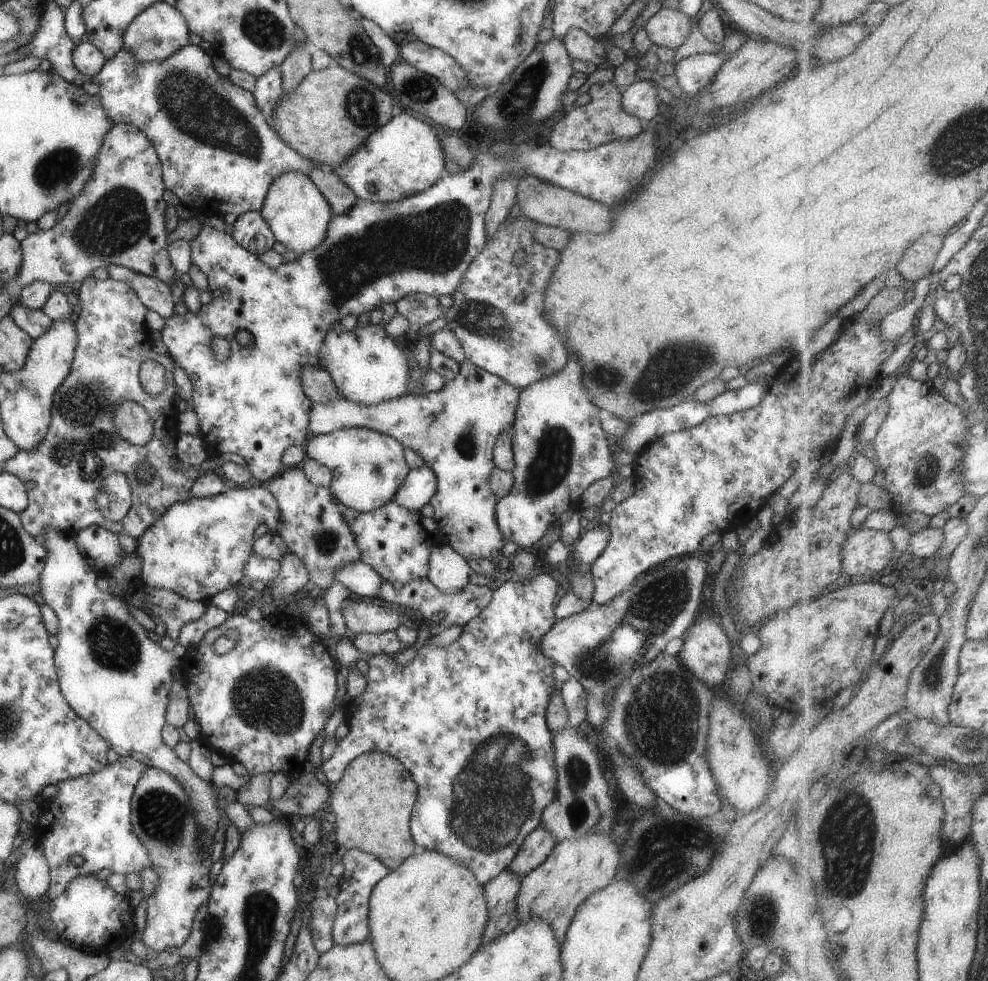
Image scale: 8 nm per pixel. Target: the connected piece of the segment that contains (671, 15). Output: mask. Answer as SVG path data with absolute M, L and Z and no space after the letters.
M664 8L647 20L646 35L657 47L676 49L687 38L691 20L679 10Z

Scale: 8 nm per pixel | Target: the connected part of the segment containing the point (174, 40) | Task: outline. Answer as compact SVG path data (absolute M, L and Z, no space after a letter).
M157 1L144 8L126 26L126 30L122 32L122 48L132 52L135 61L159 63L189 44L187 42L188 34L184 16L165 1Z

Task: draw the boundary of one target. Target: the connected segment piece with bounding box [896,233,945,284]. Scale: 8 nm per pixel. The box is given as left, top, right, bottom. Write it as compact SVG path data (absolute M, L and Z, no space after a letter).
M927 233L920 236L919 240L907 249L903 260L896 266L902 278L915 284L926 281L937 262L943 242L944 235Z

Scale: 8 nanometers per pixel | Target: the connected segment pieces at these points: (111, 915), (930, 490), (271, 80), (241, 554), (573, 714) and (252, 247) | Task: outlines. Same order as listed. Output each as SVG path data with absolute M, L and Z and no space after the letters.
M91 874L74 876L61 891L58 897L48 902L48 918L53 923L56 938L67 946L79 950L85 954L110 954L115 948L123 945L123 942L131 938L135 927L133 924L133 907L128 903L126 895L115 893L105 882L96 879Z
M908 374L897 376L888 400L890 411L879 429L873 448L876 460L884 472L883 487L892 496L891 508L901 516L912 516L916 512L929 517L937 516L957 504L966 493L963 466L970 449L968 418L958 406L943 398L927 381L917 381Z
M270 68L261 76L256 77L251 94L258 109L266 118L272 119L275 107L279 104L283 94L279 68Z
M259 484L259 486L239 489L236 486L228 485L228 487L222 493L212 496L211 498L200 498L189 496L184 501L179 503L173 503L168 509L145 531L137 538L135 542L134 554L139 556L141 559L141 571L139 574L140 579L148 584L149 587L157 587L160 589L167 589L169 591L176 592L179 596L190 601L205 601L211 598L214 594L221 592L223 589L229 588L230 586L237 585L243 574L243 567L247 562L248 556L252 550L254 538L254 530L258 524L264 523L271 527L273 531L278 530L279 524L279 511L278 504L276 503L275 497L272 492L269 492L265 485Z
M571 676L561 683L560 697L566 710L567 727L578 728L586 720L586 692L578 680Z
M247 211L236 216L230 235L241 248L259 256L262 252L274 247L275 243L269 225L260 211Z

